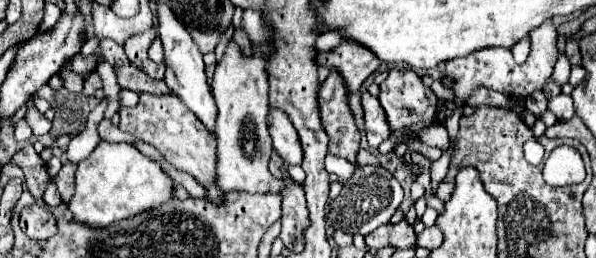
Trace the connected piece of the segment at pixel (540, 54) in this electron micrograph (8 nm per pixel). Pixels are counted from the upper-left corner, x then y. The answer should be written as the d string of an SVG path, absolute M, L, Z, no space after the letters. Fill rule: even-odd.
M552 20L534 28L534 32L530 32L530 42L532 42L532 50L530 50L528 60L522 66L514 62L512 52L508 48L480 50L478 54L470 54L466 58L454 58L454 62L446 62L446 76L454 80L454 90L456 90L458 98L460 100L468 98L468 94L478 86L486 86L488 90L504 92L510 98L528 98L534 90L542 90L542 84L552 76L554 64L558 60L556 28L554 28Z

